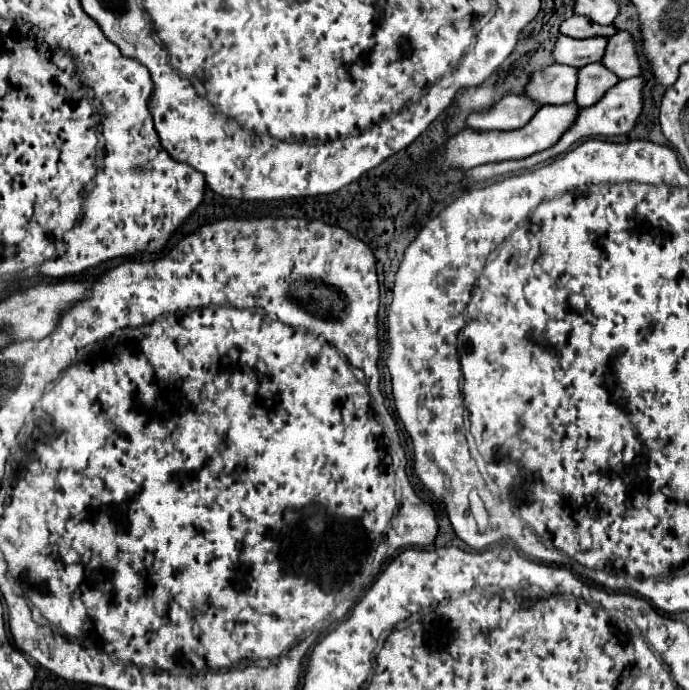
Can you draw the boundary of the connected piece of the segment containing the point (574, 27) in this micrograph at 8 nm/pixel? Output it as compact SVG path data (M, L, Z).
M570 17L562 21L560 33L574 37L574 39L588 39L588 37L610 37L616 33L614 25L598 25L588 21L586 17Z

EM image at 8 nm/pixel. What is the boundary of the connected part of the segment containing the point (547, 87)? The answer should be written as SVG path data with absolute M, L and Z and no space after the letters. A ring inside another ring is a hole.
M550 65L542 71L534 71L524 87L526 99L538 105L564 105L574 101L576 71L568 65Z

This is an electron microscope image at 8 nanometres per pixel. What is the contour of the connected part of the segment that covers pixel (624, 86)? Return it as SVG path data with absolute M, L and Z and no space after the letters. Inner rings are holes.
M632 77L632 79L624 79L624 81L618 81L614 87L610 87L604 97L590 105L590 107L584 107L584 109L578 109L578 117L574 119L574 123L568 127L568 131L560 137L560 141L556 145L552 145L550 149L546 151L540 151L540 153L534 153L526 159L520 159L520 161L502 161L502 163L488 163L488 165L480 165L476 169L470 169L464 173L464 177L470 181L470 183L478 183L478 181L488 181L488 179L494 179L494 177L500 177L504 173L514 173L514 171L520 171L520 169L530 169L530 167L536 167L540 163L544 163L546 159L552 159L552 157L558 157L562 155L564 151L568 151L574 143L578 143L580 139L586 139L586 137L614 137L614 135L626 135L638 121L640 117L640 111L642 111L642 77Z

